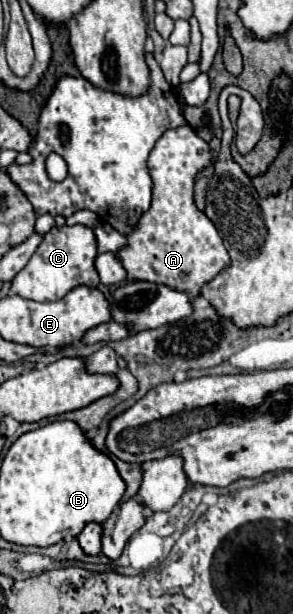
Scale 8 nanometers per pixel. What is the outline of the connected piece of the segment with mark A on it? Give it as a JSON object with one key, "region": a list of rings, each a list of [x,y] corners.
{"region":[[[189,124],[169,128],[161,134],[147,160],[153,180],[151,208],[143,212],[137,226],[127,236],[127,248],[117,252],[129,280],[167,284],[185,290],[191,300],[195,300],[201,286],[213,280],[229,264],[229,254],[217,228],[193,202],[193,180],[209,162],[211,154],[207,142],[199,138]]]}

